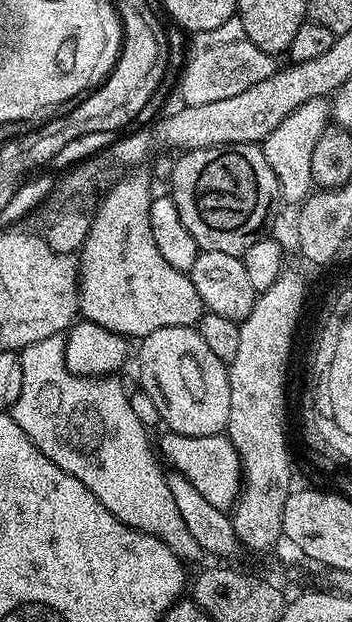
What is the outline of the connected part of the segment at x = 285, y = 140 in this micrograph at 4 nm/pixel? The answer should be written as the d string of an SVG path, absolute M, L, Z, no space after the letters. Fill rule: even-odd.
M313 98L284 116L284 120L280 120L280 124L276 124L276 128L272 128L272 132L260 143L264 160L268 160L268 165L276 174L278 192L283 203L301 204L310 197L315 185L311 171L312 151L331 118L331 103L326 98Z

